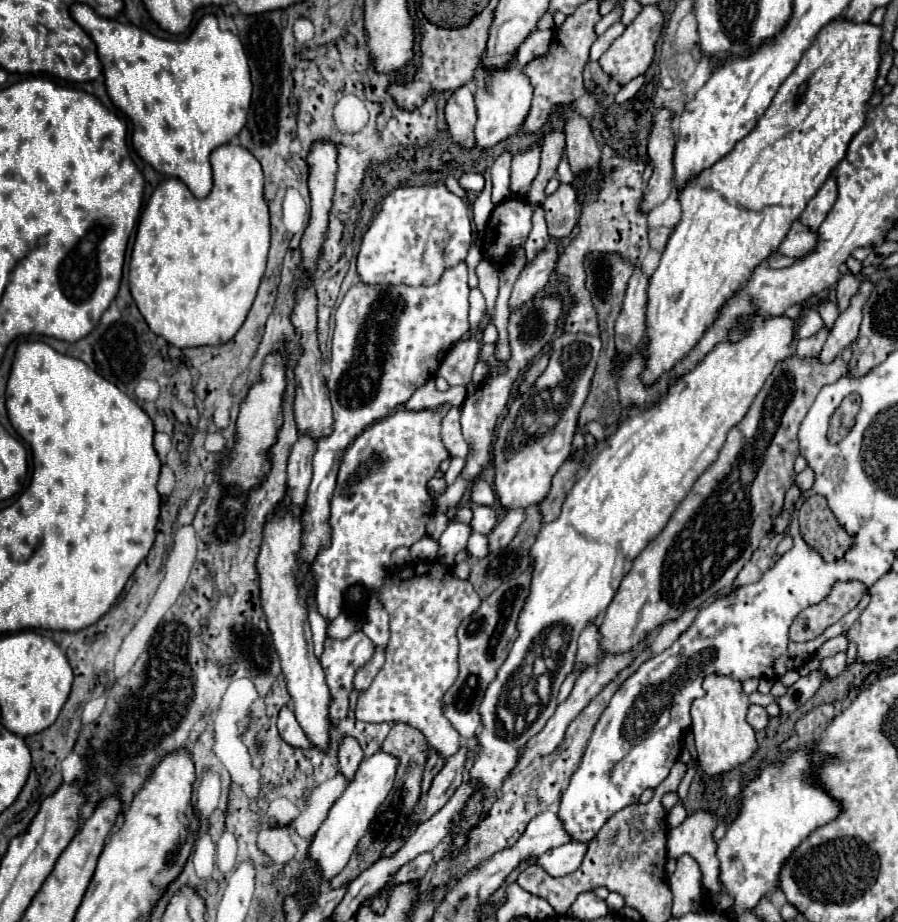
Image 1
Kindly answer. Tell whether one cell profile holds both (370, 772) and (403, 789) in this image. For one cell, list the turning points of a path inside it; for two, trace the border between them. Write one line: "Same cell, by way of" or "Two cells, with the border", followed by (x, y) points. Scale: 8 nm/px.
Two cells, with the border (353, 853), (360, 838), (368, 830), (368, 826), (374, 819), (378, 808), (388, 797), (396, 777), (399, 759), (381, 749)

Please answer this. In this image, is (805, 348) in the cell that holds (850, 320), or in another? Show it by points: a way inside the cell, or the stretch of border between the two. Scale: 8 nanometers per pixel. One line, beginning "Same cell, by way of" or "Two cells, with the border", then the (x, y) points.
Two cells, with the border (818, 359), (818, 356), (822, 351), (823, 345), (826, 343), (826, 340), (828, 339), (829, 331)

